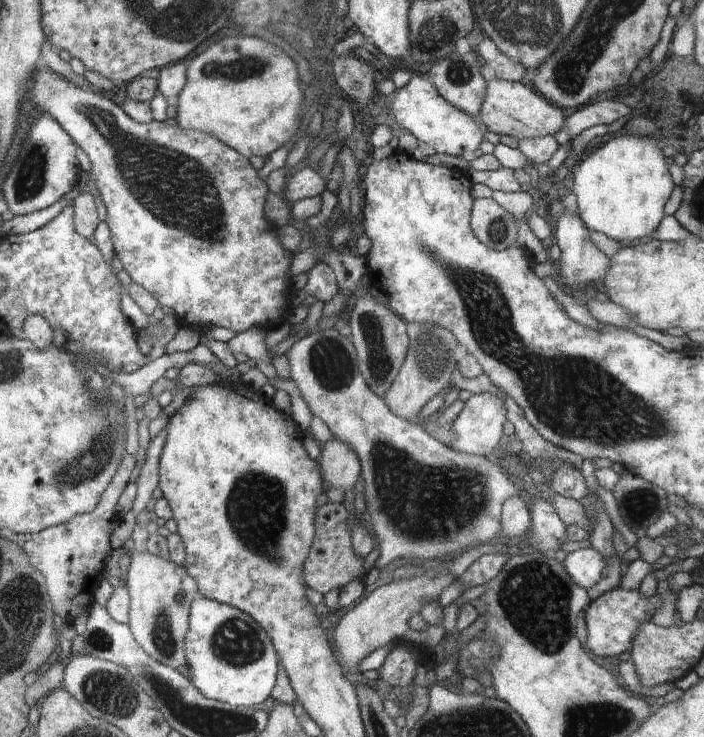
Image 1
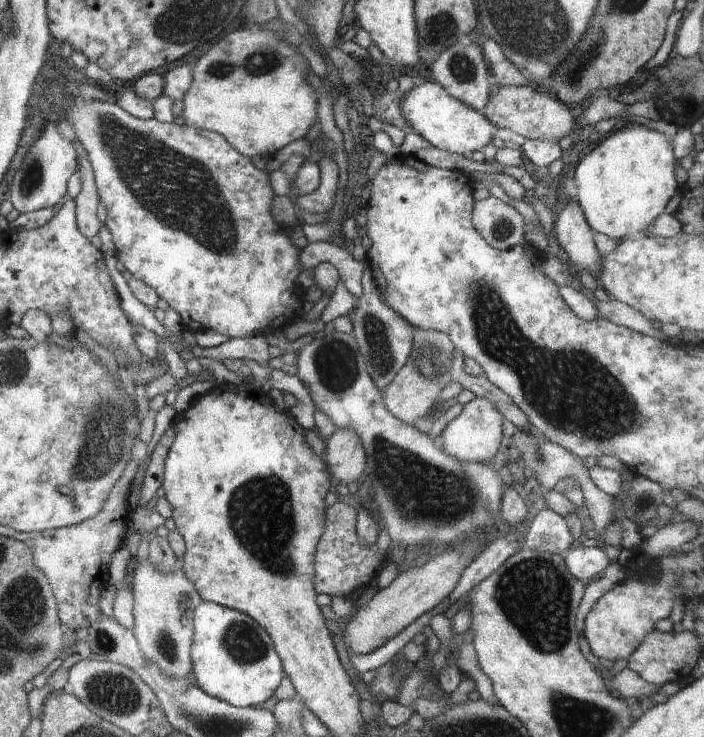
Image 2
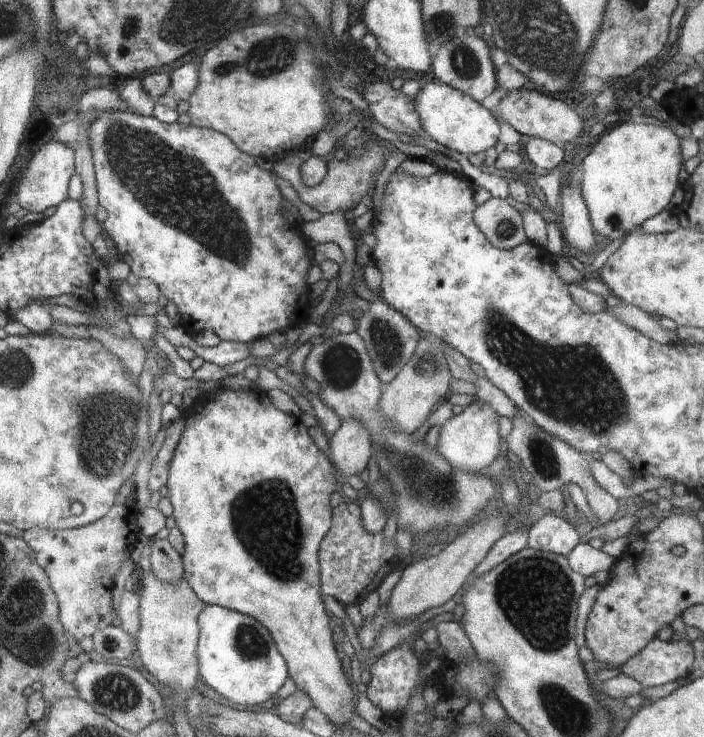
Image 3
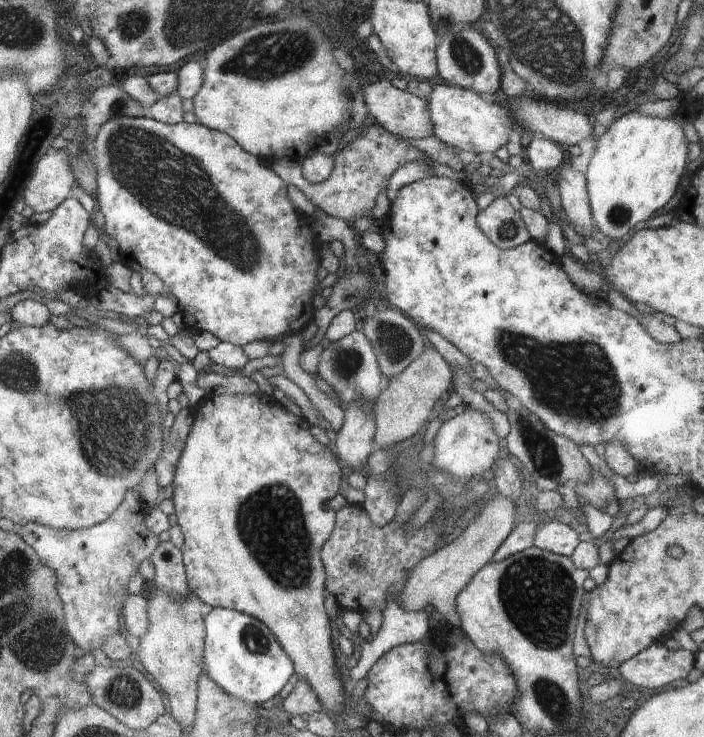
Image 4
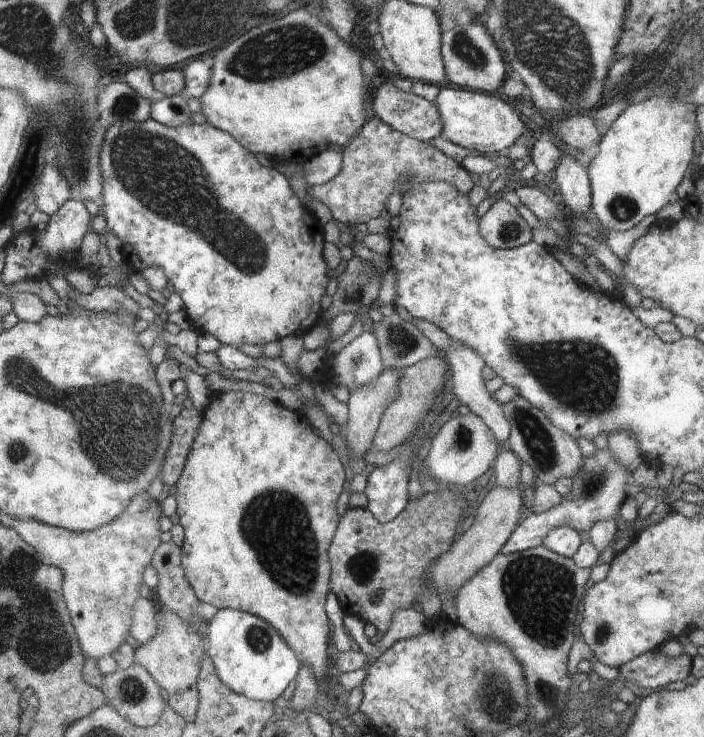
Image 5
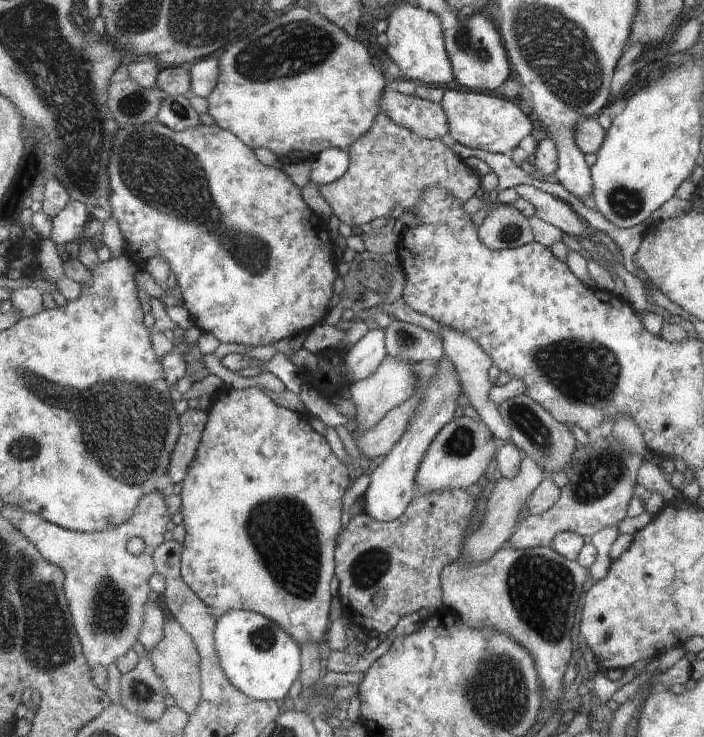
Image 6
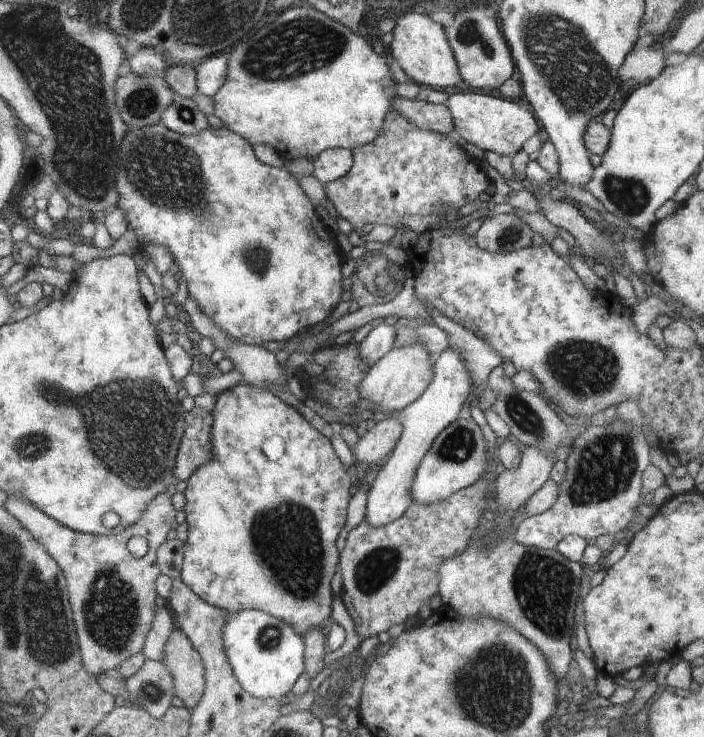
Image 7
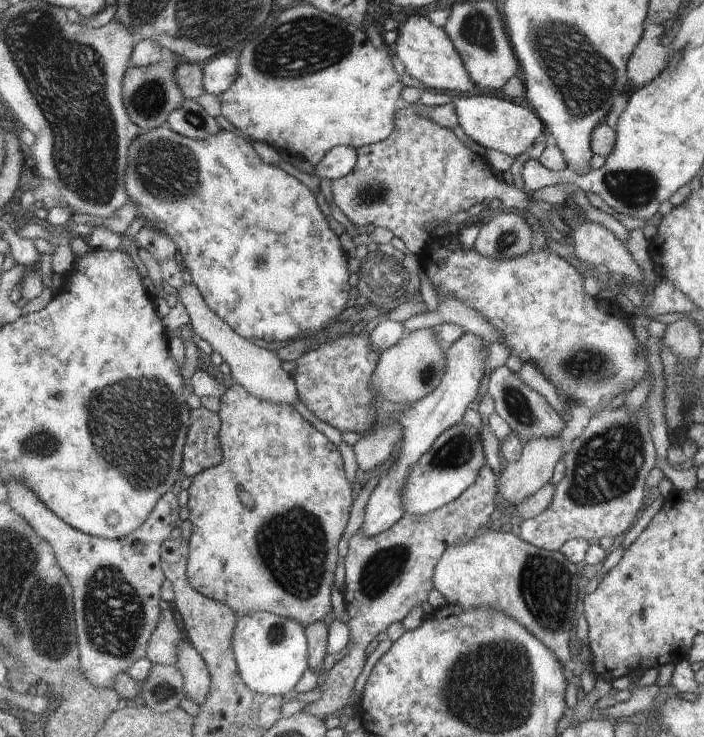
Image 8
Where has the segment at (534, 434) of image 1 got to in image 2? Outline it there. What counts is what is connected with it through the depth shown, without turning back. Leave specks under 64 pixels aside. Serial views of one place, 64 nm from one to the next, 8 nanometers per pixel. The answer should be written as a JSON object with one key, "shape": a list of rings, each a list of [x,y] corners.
{"shape":[[[453,355],[453,365],[451,366],[452,380],[462,384],[462,388],[467,388],[474,392],[476,397],[487,398],[505,416],[502,422],[502,435],[511,438],[519,433],[519,430],[534,432],[529,423],[528,417],[521,408],[505,392],[502,392],[495,384],[492,384],[485,375],[470,376],[463,370],[460,364],[464,358]]]}

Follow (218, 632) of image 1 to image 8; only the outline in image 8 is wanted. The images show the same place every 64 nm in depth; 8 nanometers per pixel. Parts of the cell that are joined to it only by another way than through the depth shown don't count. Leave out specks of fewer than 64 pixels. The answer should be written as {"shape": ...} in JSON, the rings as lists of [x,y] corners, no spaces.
{"shape":[[[250,612],[238,618],[232,632],[232,650],[242,682],[250,690],[261,694],[284,697],[295,690],[295,686],[308,669],[306,627],[292,618],[268,612]]]}

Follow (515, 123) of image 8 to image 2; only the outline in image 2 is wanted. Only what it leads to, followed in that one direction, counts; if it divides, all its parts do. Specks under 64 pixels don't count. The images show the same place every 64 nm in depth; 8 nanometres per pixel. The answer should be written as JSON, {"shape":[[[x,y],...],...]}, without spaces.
{"shape":[[[419,81],[401,98],[402,116],[410,130],[420,134],[434,148],[470,157],[491,142],[497,128],[482,114],[452,98],[437,82]]]}

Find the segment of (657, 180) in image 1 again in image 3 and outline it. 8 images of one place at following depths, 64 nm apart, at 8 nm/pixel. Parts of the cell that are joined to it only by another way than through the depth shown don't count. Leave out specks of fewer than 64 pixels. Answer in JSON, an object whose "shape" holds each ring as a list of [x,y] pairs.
{"shape":[[[631,122],[618,123],[612,129],[595,135],[592,151],[581,162],[582,178],[579,178],[582,198],[595,232],[611,241],[626,238],[640,230],[644,220],[656,216],[670,204],[679,185],[680,168],[684,164],[679,139],[670,128]]]}

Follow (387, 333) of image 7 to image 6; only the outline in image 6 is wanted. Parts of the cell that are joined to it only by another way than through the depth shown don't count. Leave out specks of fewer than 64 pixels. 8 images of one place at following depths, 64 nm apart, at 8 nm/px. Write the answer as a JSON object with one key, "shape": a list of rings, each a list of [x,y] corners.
{"shape":[[[374,328],[362,336],[350,350],[344,353],[344,370],[353,382],[364,380],[376,372],[380,362],[386,358],[386,332]]]}

